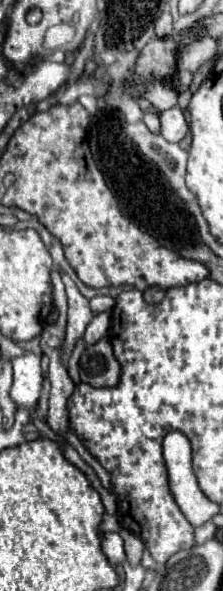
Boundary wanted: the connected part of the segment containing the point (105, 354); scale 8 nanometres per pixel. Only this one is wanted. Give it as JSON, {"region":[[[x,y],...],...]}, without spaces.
{"region":[[[101,339],[93,347],[87,347],[79,361],[81,381],[91,387],[115,387],[121,377],[121,365],[113,355],[109,339]]]}

